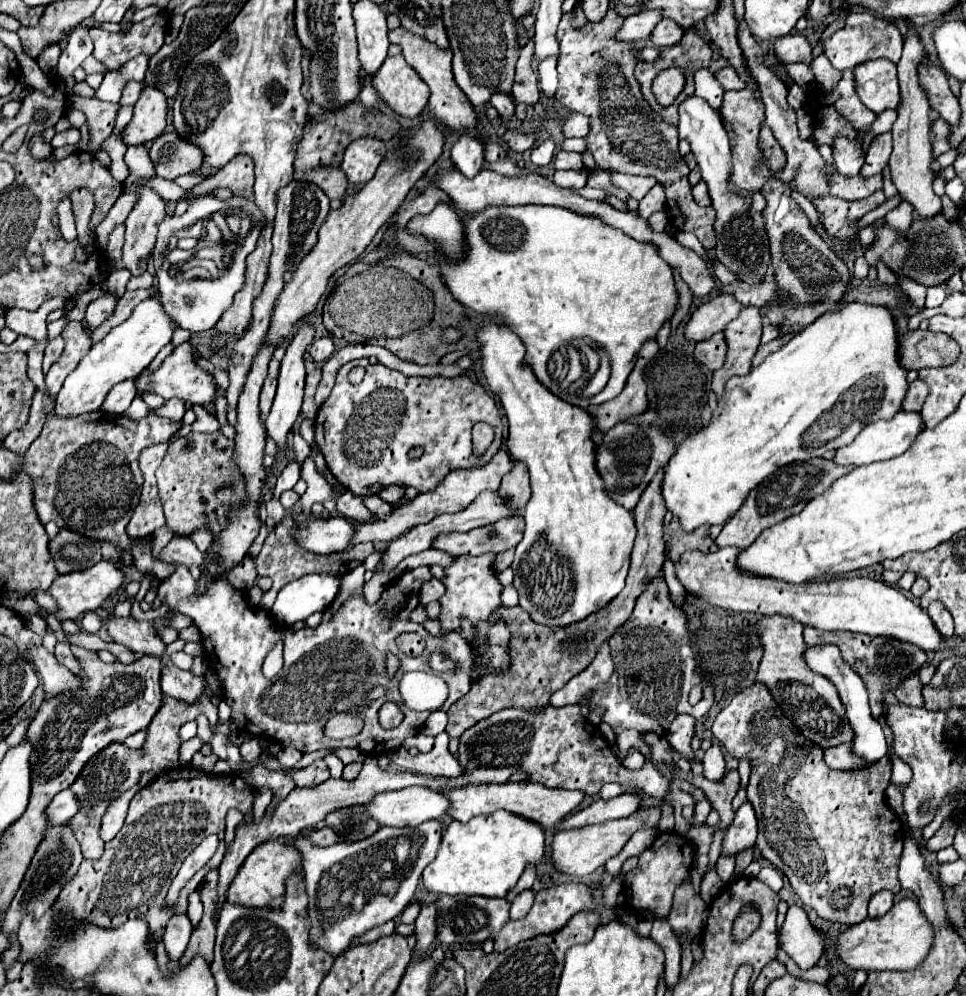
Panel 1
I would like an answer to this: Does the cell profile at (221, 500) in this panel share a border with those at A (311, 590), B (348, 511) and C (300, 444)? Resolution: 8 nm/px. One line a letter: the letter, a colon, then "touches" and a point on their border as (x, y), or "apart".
A: apart
B: apart
C: apart

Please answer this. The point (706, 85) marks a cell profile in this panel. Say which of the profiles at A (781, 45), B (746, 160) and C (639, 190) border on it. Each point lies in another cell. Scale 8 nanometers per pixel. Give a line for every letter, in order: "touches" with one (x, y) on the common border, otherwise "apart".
A: apart
B: touches (721, 100)
C: apart

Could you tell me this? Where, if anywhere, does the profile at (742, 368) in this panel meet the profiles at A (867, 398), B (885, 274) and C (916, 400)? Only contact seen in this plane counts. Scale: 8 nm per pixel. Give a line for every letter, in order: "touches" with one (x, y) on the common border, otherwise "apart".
A: touches (732, 377)
B: apart
C: apart

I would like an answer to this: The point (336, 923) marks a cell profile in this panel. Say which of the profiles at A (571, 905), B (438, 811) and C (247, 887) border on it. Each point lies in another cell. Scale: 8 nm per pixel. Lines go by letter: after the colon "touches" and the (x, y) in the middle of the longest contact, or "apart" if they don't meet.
A: apart
B: touches (414, 826)
C: touches (301, 855)

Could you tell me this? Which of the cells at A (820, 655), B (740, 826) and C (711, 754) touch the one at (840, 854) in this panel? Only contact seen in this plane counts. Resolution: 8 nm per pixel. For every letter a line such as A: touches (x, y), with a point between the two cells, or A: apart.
A: touches (876, 761)
B: touches (756, 819)
C: touches (720, 745)

